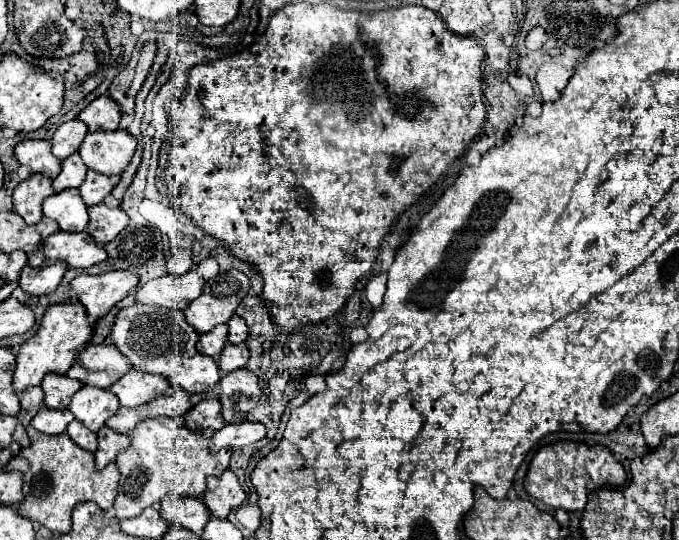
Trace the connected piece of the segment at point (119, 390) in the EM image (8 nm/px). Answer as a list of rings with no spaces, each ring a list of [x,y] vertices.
[[[131,369],[127,375],[123,375],[121,379],[117,379],[111,385],[111,391],[117,395],[117,399],[123,407],[133,409],[133,407],[145,405],[145,403],[153,401],[155,397],[163,395],[167,391],[167,387],[169,387],[167,377]]]

